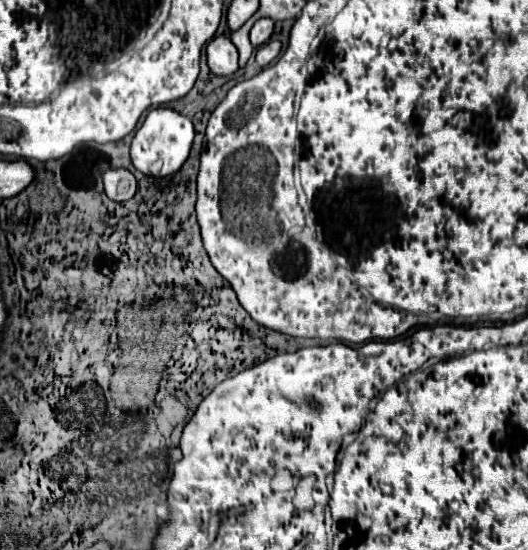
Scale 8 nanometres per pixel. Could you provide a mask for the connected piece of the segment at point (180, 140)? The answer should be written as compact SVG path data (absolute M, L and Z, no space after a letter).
M164 106L152 108L144 118L140 130L132 138L132 146L130 146L132 164L136 170L140 170L146 176L174 174L186 162L192 140L194 140L194 126L190 118L178 114L172 108L164 108Z

